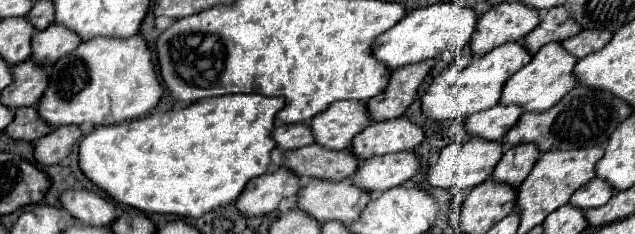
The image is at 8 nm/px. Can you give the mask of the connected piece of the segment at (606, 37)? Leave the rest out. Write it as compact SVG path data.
M581 30L573 38L565 40L563 48L567 52L571 52L573 56L579 56L579 60L581 60L581 58L585 58L591 52L601 50L611 40L611 36L613 34L607 32L607 30Z

